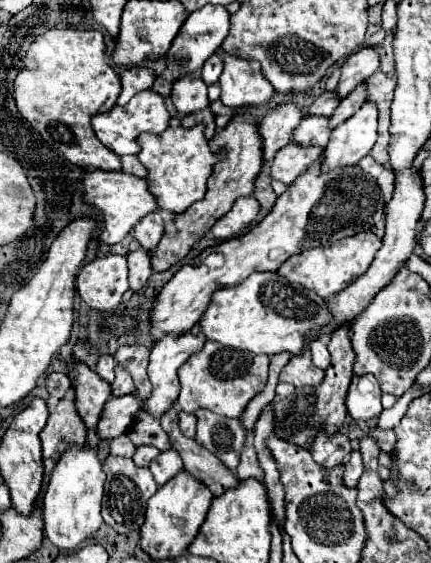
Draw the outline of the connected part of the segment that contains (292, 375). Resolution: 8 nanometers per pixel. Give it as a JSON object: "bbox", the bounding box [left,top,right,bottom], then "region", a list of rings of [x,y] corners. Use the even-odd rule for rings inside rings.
{"bbox":[279,351,325,387],"region":[[[305,351],[301,355],[291,357],[291,361],[283,367],[279,381],[287,381],[287,383],[293,383],[295,387],[303,387],[303,385],[319,385],[323,377],[325,377],[325,371],[315,367],[311,363],[311,353]]]}

